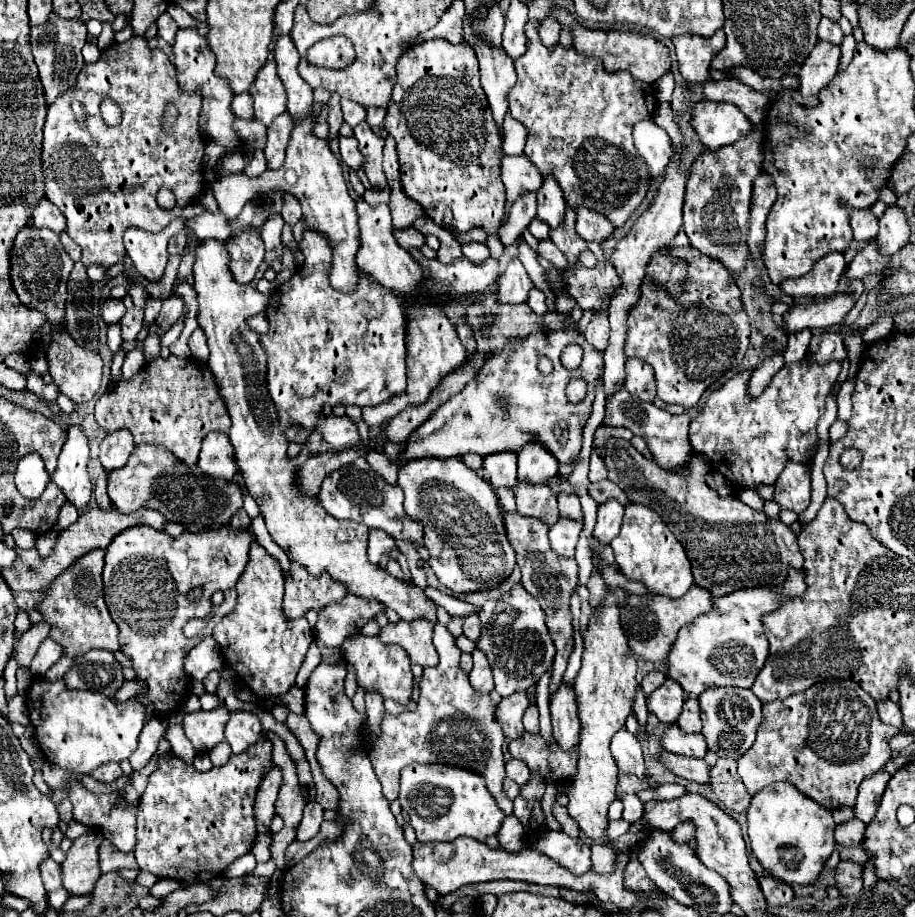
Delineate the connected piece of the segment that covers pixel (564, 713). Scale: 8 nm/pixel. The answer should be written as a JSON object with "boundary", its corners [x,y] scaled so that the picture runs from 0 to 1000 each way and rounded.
{"boundary":[[[612,747],[610,756],[601,764],[605,806],[612,817],[625,819],[632,812],[632,773],[627,773],[627,751]]]}

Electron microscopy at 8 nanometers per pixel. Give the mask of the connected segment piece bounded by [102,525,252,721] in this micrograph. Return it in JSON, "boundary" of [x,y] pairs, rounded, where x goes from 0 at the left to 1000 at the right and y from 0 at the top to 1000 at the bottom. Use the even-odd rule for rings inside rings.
{"boundary":[[[151,573],[138,577],[133,586],[125,586],[120,599],[116,599],[116,616],[111,625],[116,660],[131,686],[131,710],[144,721],[149,740],[162,745],[162,754],[146,760],[157,769],[160,786],[168,782],[188,782],[208,758],[201,716],[212,703],[216,703],[216,699],[232,690],[234,682],[247,668],[256,664],[258,634],[269,621],[273,590],[273,579],[254,575],[186,586],[162,573]],[[214,640],[221,642],[221,649],[216,655],[210,655],[205,653],[205,647]],[[234,644],[245,644],[245,658],[238,664],[232,664]],[[208,675],[227,677],[223,688],[210,697],[199,688]]]}

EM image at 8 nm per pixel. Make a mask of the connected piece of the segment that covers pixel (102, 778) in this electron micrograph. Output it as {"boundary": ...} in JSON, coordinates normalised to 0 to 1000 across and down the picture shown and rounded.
{"boundary":[[[116,832],[116,834],[109,834],[105,841],[98,843],[101,850],[109,852],[109,854],[125,854],[129,847],[133,845],[133,839],[129,832]]]}

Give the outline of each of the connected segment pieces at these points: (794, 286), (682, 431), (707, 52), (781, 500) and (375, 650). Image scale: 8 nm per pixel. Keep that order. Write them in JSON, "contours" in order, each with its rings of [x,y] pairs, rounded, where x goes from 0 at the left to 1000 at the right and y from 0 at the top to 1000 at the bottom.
{"contours":[[[[905,276],[890,289],[885,300],[868,304],[868,306],[857,306],[852,315],[866,324],[892,324],[892,326],[903,326],[909,324],[916,315],[916,306],[920,298],[925,296],[925,282],[922,276]]],[[[682,422],[675,426],[675,433],[671,433],[671,437],[664,437],[660,459],[667,466],[669,463],[671,466],[684,466],[693,474],[699,474],[708,483],[708,490],[713,492],[713,501],[719,503],[719,507],[723,511],[730,511],[730,514],[750,511],[754,498],[758,496],[754,479],[752,479],[752,463],[754,463],[752,450],[732,453],[730,448],[719,446],[715,439],[702,439],[695,433],[689,433],[689,429],[682,426]]],[[[787,32],[783,38],[769,43],[763,38],[745,38],[734,43],[739,51],[741,73],[750,88],[769,91],[776,84],[776,67],[791,53],[793,38]]],[[[861,505],[855,514],[855,520],[850,520],[846,529],[846,546],[855,555],[863,555],[868,559],[874,559],[885,549],[885,514],[881,507],[868,507]]],[[[389,690],[376,699],[372,706],[374,719],[387,727],[391,747],[400,754],[411,754],[420,762],[431,762],[435,767],[448,767],[450,764],[450,732],[448,732],[448,719],[444,716],[444,710],[439,710],[435,703],[420,703],[415,695],[400,695],[396,690]]]]}

